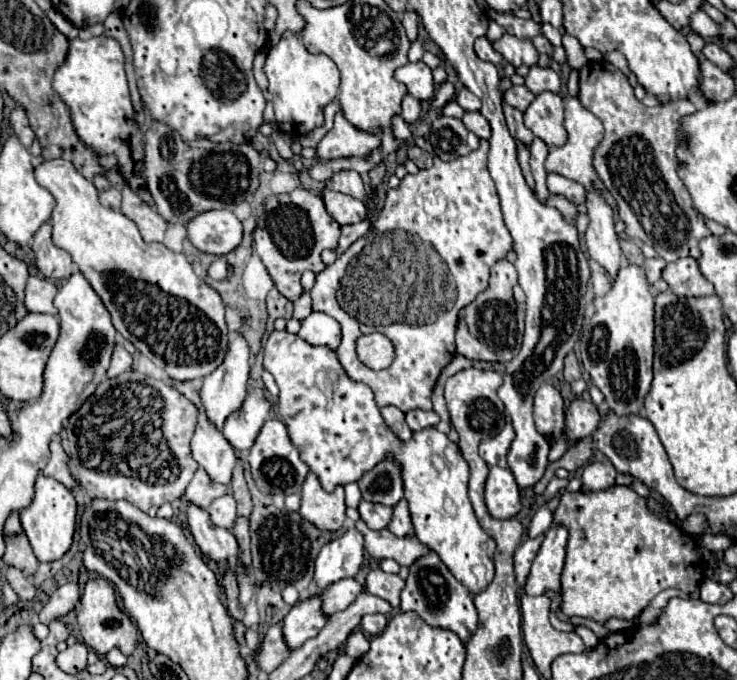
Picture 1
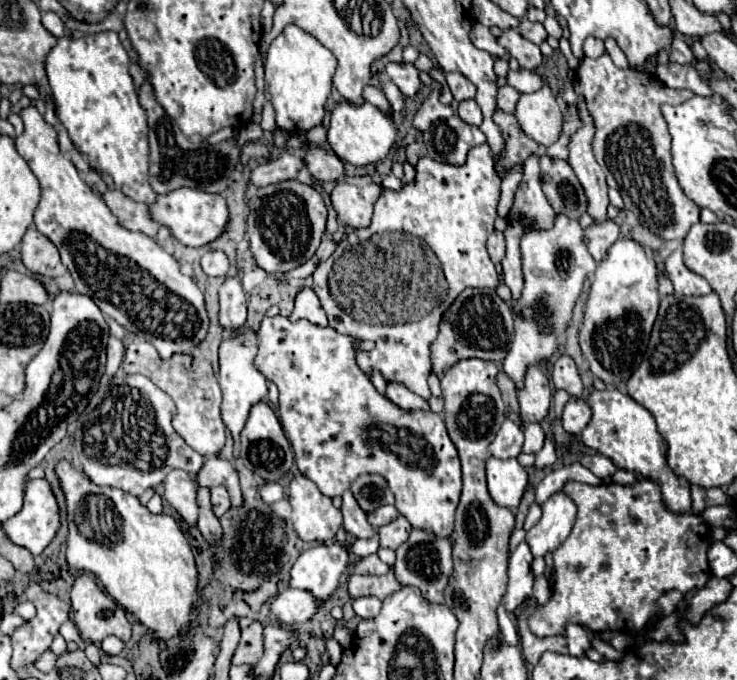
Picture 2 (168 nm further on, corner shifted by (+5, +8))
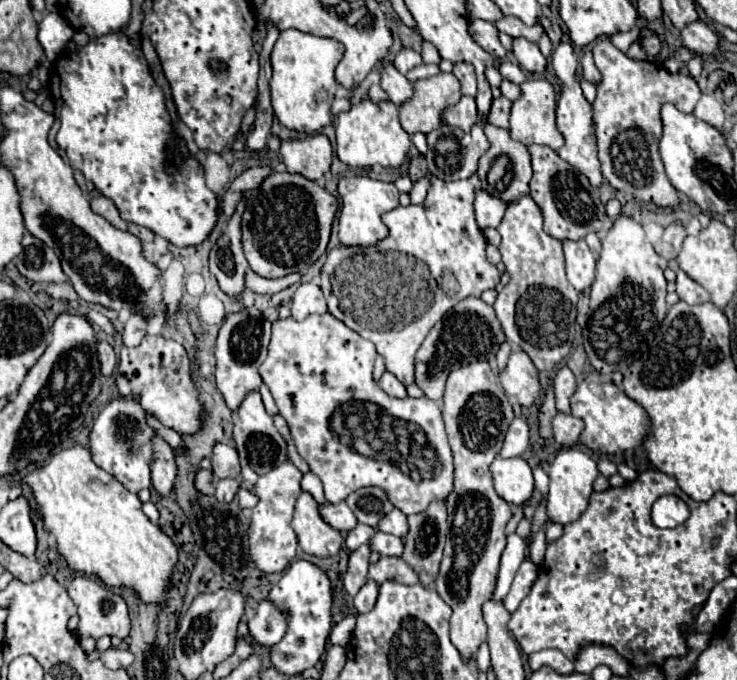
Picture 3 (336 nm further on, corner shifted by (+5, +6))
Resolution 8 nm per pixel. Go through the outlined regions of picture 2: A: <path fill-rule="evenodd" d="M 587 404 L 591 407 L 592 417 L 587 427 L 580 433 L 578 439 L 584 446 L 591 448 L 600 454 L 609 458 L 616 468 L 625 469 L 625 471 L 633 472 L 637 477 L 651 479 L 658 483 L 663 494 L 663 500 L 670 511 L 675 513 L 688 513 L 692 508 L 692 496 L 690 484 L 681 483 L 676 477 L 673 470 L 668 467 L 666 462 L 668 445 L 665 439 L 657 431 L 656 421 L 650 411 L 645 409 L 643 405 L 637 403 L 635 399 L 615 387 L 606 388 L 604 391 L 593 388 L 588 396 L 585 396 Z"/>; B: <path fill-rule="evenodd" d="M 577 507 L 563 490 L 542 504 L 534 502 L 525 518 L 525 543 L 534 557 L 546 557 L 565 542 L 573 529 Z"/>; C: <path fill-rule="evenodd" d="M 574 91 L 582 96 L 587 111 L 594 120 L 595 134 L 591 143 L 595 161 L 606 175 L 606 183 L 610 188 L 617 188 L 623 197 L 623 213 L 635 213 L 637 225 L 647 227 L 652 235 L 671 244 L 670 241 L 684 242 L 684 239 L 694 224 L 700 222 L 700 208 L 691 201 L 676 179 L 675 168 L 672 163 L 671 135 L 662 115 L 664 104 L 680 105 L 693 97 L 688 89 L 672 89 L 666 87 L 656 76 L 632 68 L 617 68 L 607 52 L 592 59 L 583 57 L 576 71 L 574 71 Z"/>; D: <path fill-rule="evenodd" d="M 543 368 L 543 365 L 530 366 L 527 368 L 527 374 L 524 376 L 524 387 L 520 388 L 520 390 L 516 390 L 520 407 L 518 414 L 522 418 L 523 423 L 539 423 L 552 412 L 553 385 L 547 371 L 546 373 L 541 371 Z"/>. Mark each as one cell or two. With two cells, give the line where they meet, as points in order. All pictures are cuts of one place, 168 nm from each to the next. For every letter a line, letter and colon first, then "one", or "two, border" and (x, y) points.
A: one
B: two, border (542, 504), (540, 517), (528, 531)
C: one
D: one

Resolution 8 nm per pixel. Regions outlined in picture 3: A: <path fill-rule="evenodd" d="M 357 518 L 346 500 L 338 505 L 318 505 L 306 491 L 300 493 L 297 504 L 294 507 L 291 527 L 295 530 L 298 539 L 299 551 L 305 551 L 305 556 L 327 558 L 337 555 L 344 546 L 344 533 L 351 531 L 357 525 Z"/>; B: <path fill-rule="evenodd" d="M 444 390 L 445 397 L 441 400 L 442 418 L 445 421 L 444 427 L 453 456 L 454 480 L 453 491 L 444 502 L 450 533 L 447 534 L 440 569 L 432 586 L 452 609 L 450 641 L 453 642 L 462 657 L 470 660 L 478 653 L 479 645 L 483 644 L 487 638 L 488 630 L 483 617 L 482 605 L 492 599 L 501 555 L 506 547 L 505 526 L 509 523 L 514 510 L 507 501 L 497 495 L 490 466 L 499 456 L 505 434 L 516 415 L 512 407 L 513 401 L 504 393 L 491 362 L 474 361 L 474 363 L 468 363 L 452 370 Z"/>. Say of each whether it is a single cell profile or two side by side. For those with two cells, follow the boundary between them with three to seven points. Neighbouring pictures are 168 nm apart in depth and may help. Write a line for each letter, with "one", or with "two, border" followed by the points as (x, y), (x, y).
A: two, border (318, 505), (320, 516), (343, 534)
B: one

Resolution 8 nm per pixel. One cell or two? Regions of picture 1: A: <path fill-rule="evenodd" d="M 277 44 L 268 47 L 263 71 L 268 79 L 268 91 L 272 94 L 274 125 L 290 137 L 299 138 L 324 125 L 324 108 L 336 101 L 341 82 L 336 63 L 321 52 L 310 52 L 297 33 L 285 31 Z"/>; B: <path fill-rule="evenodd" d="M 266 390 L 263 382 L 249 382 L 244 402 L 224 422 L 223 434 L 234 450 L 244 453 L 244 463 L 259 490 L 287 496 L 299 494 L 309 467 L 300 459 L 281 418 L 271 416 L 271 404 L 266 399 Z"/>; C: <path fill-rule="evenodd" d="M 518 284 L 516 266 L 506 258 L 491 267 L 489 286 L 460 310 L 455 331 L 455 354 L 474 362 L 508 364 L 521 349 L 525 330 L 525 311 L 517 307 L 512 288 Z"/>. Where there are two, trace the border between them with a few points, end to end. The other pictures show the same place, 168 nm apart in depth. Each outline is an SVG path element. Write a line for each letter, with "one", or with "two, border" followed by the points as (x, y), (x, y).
A: one
B: two, border (271, 416), (261, 425), (251, 446), (245, 453)
C: one

